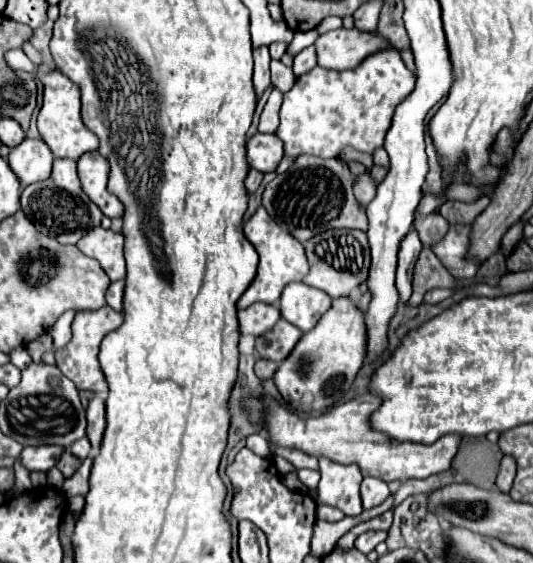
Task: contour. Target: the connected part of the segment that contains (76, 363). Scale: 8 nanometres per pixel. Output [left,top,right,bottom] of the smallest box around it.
[57,305,123,393]

